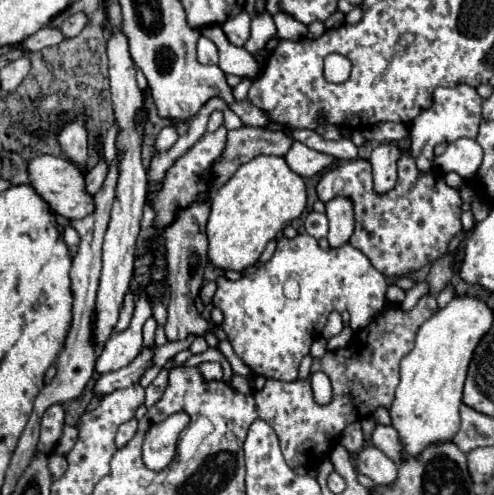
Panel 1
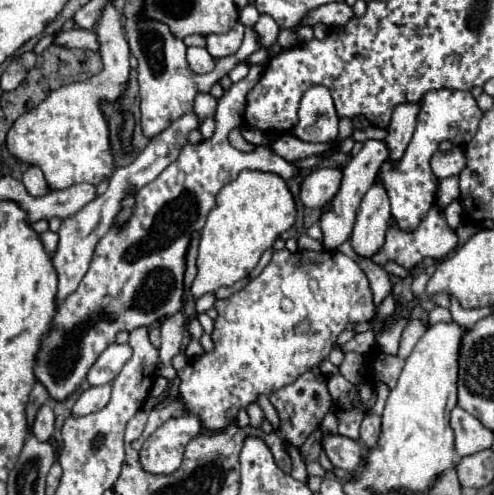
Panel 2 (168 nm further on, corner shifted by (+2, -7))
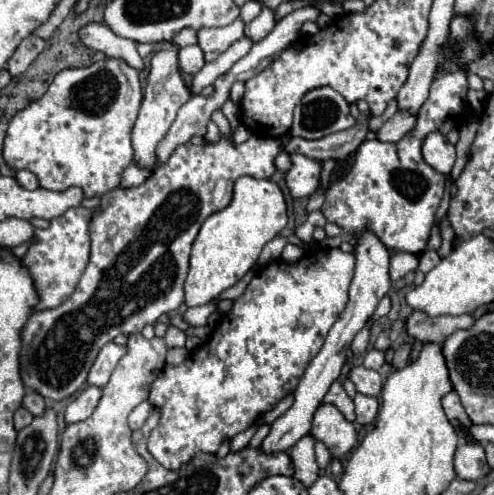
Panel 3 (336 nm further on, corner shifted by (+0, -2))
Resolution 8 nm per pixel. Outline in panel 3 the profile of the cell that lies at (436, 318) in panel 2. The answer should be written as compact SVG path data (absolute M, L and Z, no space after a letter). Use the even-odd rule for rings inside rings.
M412 312L406 320L406 332L408 332L408 336L412 336L414 340L420 340L422 344L428 344L428 342L440 344L440 342L444 342L444 338L448 338L456 330L472 328L474 322L476 322L476 318L470 314L430 318L424 312Z

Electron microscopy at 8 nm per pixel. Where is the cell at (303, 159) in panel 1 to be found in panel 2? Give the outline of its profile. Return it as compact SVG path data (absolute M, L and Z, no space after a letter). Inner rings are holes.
M250 65L250 73L242 81L232 83L232 87L228 91L224 91L224 95L218 99L218 109L214 115L216 133L210 139L200 141L196 145L186 143L182 147L178 159L172 165L168 165L152 183L148 183L146 187L142 187L136 193L136 209L134 209L130 223L124 229L112 227L98 241L88 273L80 281L78 289L58 305L56 317L52 321L52 329L46 335L46 339L42 341L42 347L38 353L34 373L36 373L36 379L46 385L52 399L64 401L70 393L74 393L78 389L78 385L86 379L86 373L92 367L92 363L100 357L100 353L108 345L114 343L118 331L124 331L124 329L132 331L132 329L142 327L142 325L148 327L150 323L160 321L164 317L170 317L178 309L182 309L184 257L186 257L186 249L190 243L190 235L204 227L210 209L216 205L216 195L226 183L234 181L242 169L270 171L270 173L278 173L282 179L292 179L300 173L296 163L290 163L290 161L274 155L268 149L268 145L258 145L253 152L242 153L228 143L228 133L234 127L242 125L246 95L250 91L250 87L254 87L254 83L258 83L260 75L262 75L262 67Z

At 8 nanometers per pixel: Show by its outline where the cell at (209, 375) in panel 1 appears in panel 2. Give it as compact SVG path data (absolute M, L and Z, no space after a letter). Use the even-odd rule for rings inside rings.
M288 249L274 251L270 263L264 267L264 271L262 271L256 279L252 279L242 291L234 293L232 297L228 297L228 299L216 299L214 309L218 311L218 319L216 319L216 323L214 323L214 333L212 333L214 351L212 351L212 353L204 353L200 359L188 363L184 369L178 371L178 375L180 375L180 379L182 379L182 385L180 385L180 389L178 389L178 397L182 397L188 415L182 415L182 417L178 417L178 419L168 419L164 425L160 425L160 427L144 441L144 445L142 445L142 449L140 449L140 465L142 465L142 469L148 471L148 473L154 473L154 475L170 475L170 473L174 473L174 471L180 467L180 463L182 463L182 453L184 453L186 443L188 443L192 437L196 437L196 435L200 433L200 423L202 423L206 429L224 429L230 421L236 419L238 409L246 409L248 403L256 401L258 395L270 395L272 391L276 391L276 389L280 389L280 387L284 387L284 385L288 385L288 383L294 383L304 371L310 371L310 369L318 367L318 363L320 363L322 359L326 359L328 353L332 351L338 333L344 331L348 323L370 321L370 319L374 317L374 311L376 311L374 299L372 299L372 289L370 289L370 285L368 285L368 279L366 279L366 275L364 275L364 271L362 271L350 257L346 257L346 255L340 253L340 251L296 251L296 253L290 253Z

